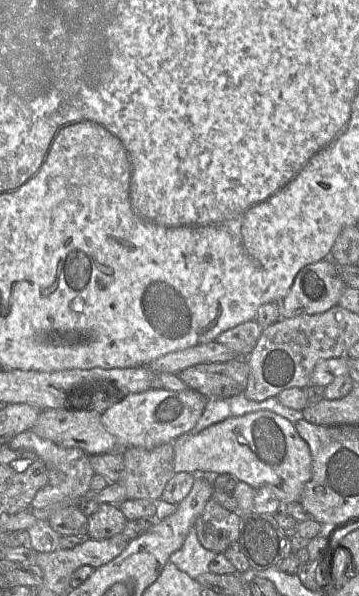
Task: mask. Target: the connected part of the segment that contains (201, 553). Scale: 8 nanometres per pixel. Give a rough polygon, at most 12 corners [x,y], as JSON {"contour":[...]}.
{"contour":[[192,527],[169,560],[196,579],[210,572],[217,553],[201,545]]}

